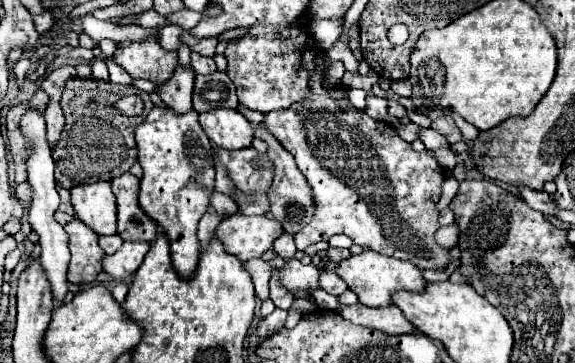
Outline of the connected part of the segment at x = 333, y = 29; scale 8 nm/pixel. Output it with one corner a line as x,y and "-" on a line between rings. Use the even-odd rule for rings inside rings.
325,19
325,21
311,21
309,33
321,49
329,49
341,35
343,19

